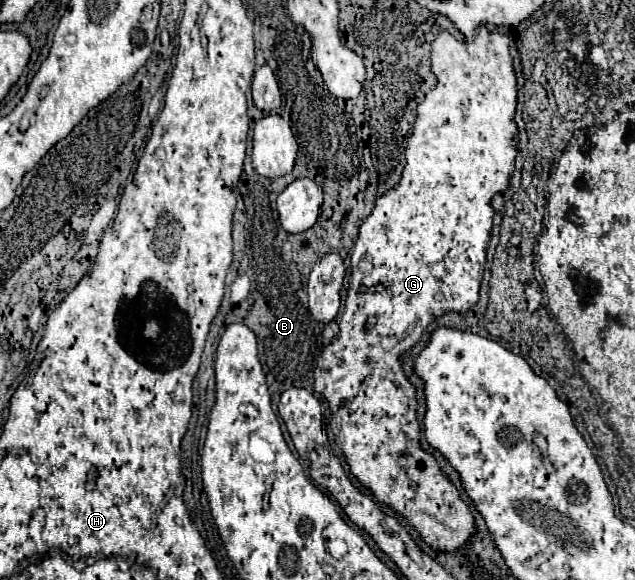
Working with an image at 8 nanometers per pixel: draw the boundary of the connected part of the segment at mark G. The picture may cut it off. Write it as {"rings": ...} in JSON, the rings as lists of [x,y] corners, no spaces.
{"rings":[[[481,27],[481,31],[477,33],[477,37],[473,41],[457,41],[449,31],[441,31],[437,35],[437,39],[431,45],[431,55],[435,55],[431,59],[431,71],[437,79],[435,87],[431,89],[431,99],[425,97],[425,101],[421,101],[421,105],[417,105],[417,119],[413,125],[413,133],[407,137],[407,147],[405,147],[405,159],[407,165],[403,167],[401,173],[401,181],[397,183],[397,187],[393,187],[389,193],[383,193],[377,201],[375,207],[371,211],[369,217],[365,217],[359,225],[359,233],[357,233],[357,241],[355,247],[351,251],[351,277],[349,277],[349,289],[347,289],[347,299],[345,299],[345,311],[343,311],[343,319],[339,325],[339,335],[332,339],[329,345],[325,345],[325,349],[321,351],[321,357],[317,359],[317,367],[315,367],[315,393],[319,393],[321,397],[327,399],[329,407],[331,407],[331,431],[335,435],[335,443],[337,447],[343,451],[345,461],[349,465],[349,471],[359,479],[359,483],[363,487],[367,487],[381,503],[389,505],[391,509],[395,509],[401,517],[407,519],[407,523],[421,535],[421,539],[433,549],[433,551],[443,551],[443,553],[455,553],[457,549],[461,549],[461,545],[469,543],[469,537],[473,537],[473,533],[477,533],[475,527],[475,519],[467,507],[467,503],[459,497],[457,487],[449,481],[449,477],[441,471],[437,459],[421,449],[419,443],[419,419],[417,419],[417,393],[415,387],[411,385],[411,381],[407,379],[407,375],[403,373],[403,355],[407,355],[413,345],[423,337],[423,331],[427,329],[427,325],[443,315],[443,313],[467,313],[473,309],[473,305],[479,301],[479,287],[481,287],[481,279],[483,279],[483,263],[485,263],[485,255],[487,255],[487,247],[489,247],[489,239],[491,239],[491,231],[493,231],[493,207],[491,201],[497,193],[507,191],[509,189],[509,181],[513,175],[513,167],[515,167],[515,157],[517,157],[517,123],[515,123],[515,103],[517,103],[517,81],[515,81],[515,73],[513,73],[513,59],[509,55],[509,43],[513,41],[511,35],[503,35],[499,31],[493,31],[489,27]]]}

